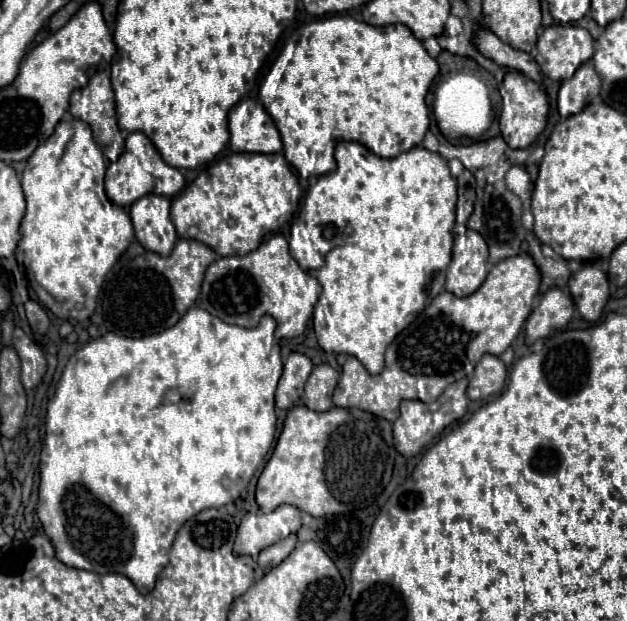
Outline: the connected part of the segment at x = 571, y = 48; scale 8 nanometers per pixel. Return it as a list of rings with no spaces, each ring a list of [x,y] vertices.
[[[577,25],[545,27],[537,41],[537,57],[541,71],[553,79],[569,79],[575,69],[587,63],[595,53],[593,37],[587,29]]]

